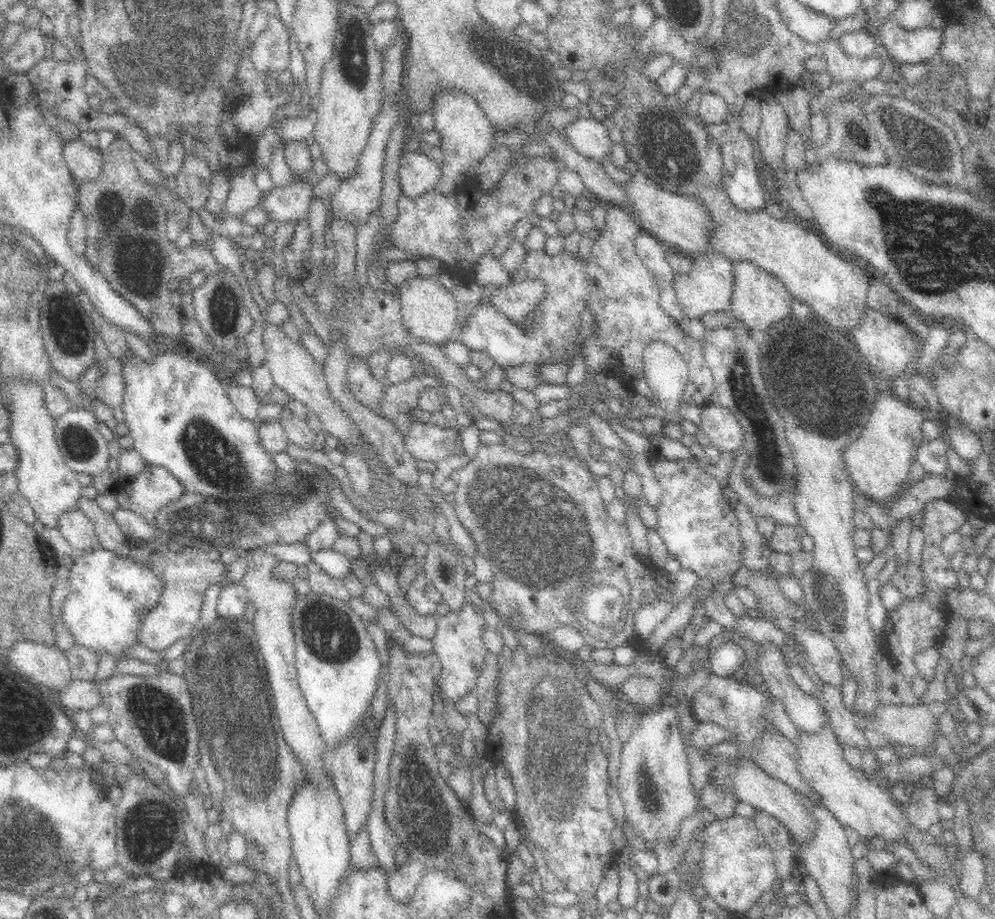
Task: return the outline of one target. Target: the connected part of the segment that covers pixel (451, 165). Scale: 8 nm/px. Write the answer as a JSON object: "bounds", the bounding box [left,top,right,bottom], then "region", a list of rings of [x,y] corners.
{"bounds":[430,87,494,194],"region":[[[442,87],[431,94],[430,113],[434,118],[433,129],[441,140],[443,151],[441,175],[434,189],[438,193],[450,194],[464,179],[463,172],[475,167],[491,148],[494,125],[487,119],[478,103],[468,93],[456,87]]]}

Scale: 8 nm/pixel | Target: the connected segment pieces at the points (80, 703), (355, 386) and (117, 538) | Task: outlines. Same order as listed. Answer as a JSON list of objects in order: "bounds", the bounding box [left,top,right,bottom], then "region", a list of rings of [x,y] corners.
[{"bounds":[56,679,101,712],"region":[[[72,679],[66,688],[56,691],[60,706],[68,712],[89,711],[101,704],[96,682]]]},{"bounds":[346,358,386,408],"region":[[[352,358],[346,367],[346,380],[349,390],[359,400],[368,407],[376,408],[380,402],[380,396],[386,390],[386,384],[380,385],[372,378],[366,358]]]},{"bounds":[77,496,130,556],"region":[[[81,496],[77,507],[86,513],[94,526],[94,535],[100,542],[100,548],[108,550],[114,555],[128,556],[130,552],[130,539],[121,532],[121,528],[112,514],[103,511],[95,500]]]}]

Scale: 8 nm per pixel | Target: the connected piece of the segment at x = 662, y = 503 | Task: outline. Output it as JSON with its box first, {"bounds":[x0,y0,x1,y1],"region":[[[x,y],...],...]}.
{"bounds":[650,448,742,581],"region":[[[658,448],[650,449],[650,469],[659,483],[661,495],[658,502],[653,506],[656,511],[657,522],[655,534],[659,535],[671,556],[674,567],[689,568],[698,578],[706,576],[713,581],[723,578],[728,572],[742,567],[742,541],[738,535],[738,521],[735,509],[724,499],[722,486],[712,473],[712,465],[706,463],[702,457],[692,457],[686,460],[667,460],[662,458]]]}

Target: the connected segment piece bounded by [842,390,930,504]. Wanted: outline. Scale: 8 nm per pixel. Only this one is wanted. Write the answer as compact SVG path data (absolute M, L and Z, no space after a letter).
M878 392L868 424L860 430L856 440L842 450L842 463L850 476L853 490L878 504L892 500L910 480L910 466L921 444L920 430L923 422L930 417L919 408L910 408L904 403L895 392Z

